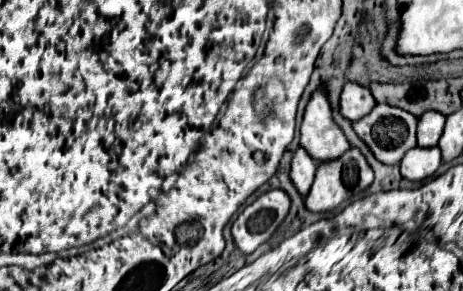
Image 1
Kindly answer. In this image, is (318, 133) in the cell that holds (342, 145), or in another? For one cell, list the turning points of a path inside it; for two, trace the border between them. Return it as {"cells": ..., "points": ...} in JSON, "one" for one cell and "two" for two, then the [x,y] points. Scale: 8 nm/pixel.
{"cells":"one","points":[[327,146]]}

